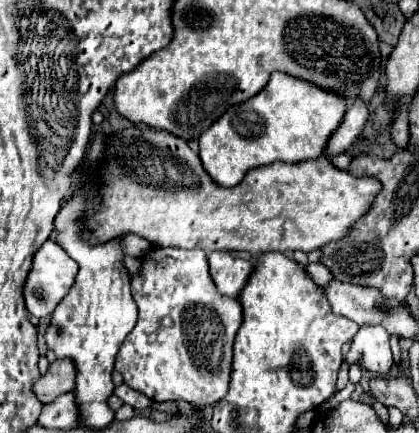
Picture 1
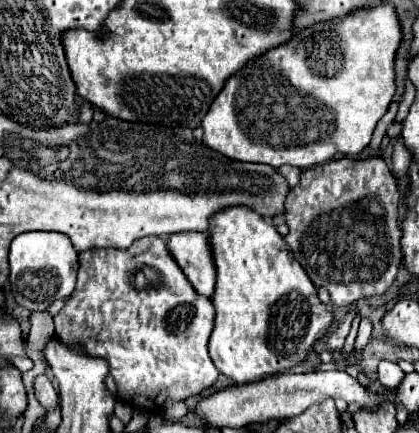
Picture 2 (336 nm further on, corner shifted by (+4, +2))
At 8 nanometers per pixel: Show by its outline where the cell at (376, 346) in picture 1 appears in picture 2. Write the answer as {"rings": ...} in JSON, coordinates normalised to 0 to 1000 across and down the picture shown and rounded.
{"rings":[[[924,829],[905,834],[905,848],[900,848],[900,880],[919,894],[919,898],[943,898],[952,889],[952,875],[962,875],[962,857],[952,852],[947,838],[933,838]]]}

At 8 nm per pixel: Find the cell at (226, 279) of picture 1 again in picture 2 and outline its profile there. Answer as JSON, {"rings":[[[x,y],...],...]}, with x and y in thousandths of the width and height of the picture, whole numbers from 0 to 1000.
{"rings":[[[427,538],[408,547],[399,566],[465,672],[504,686],[513,672],[518,621],[494,538]]]}

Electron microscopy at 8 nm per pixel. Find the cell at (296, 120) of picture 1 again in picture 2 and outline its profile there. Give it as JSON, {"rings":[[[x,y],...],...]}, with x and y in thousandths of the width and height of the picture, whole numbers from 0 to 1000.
{"rings":[[[900,12],[862,21],[823,44],[742,58],[714,72],[695,99],[642,113],[642,122],[604,136],[537,192],[523,224],[513,224],[499,261],[484,270],[484,330],[556,372],[632,376],[656,390],[699,381],[737,390],[776,376],[800,358],[862,353],[890,312],[900,279],[919,266],[943,219],[938,132],[957,95],[957,62],[938,12]]]}

